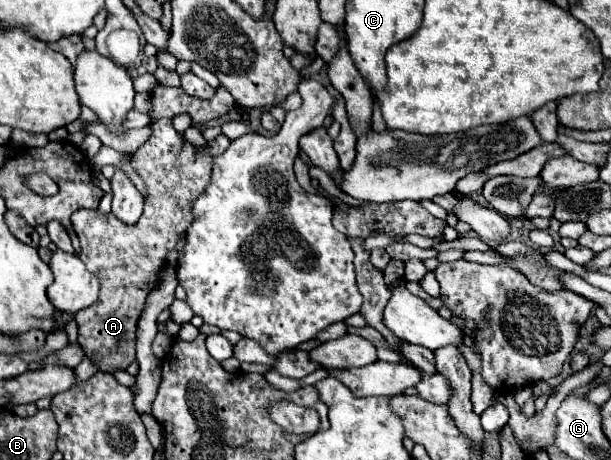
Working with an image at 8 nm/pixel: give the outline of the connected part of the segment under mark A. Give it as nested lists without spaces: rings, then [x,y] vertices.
[[[160,118],[158,122],[152,124],[152,136],[132,154],[132,168],[138,170],[138,174],[144,178],[148,186],[148,198],[144,200],[144,214],[140,216],[138,226],[126,226],[118,222],[118,218],[114,218],[112,214],[100,216],[96,210],[78,210],[72,214],[72,226],[82,246],[78,256],[100,282],[98,300],[92,306],[74,314],[74,320],[78,324],[78,344],[82,346],[86,358],[90,358],[100,372],[114,374],[116,370],[126,370],[136,360],[136,324],[142,314],[146,296],[158,284],[158,272],[162,270],[162,266],[166,266],[166,252],[176,246],[176,242],[192,222],[190,206],[210,180],[210,166],[214,156],[222,154],[228,148],[228,144],[230,144],[228,136],[220,134],[216,140],[208,144],[206,154],[200,154],[174,130],[172,120]]]

